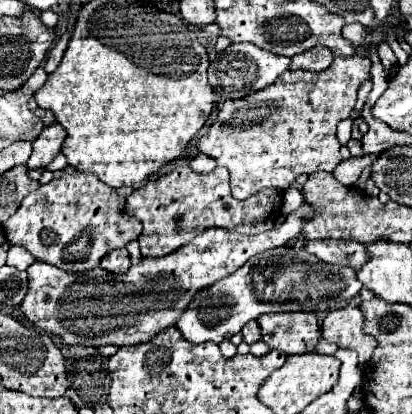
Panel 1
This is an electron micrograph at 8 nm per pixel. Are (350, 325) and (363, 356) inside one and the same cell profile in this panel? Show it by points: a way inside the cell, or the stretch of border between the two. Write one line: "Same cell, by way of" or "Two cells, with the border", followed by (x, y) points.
Same cell, by way of (358, 337)

